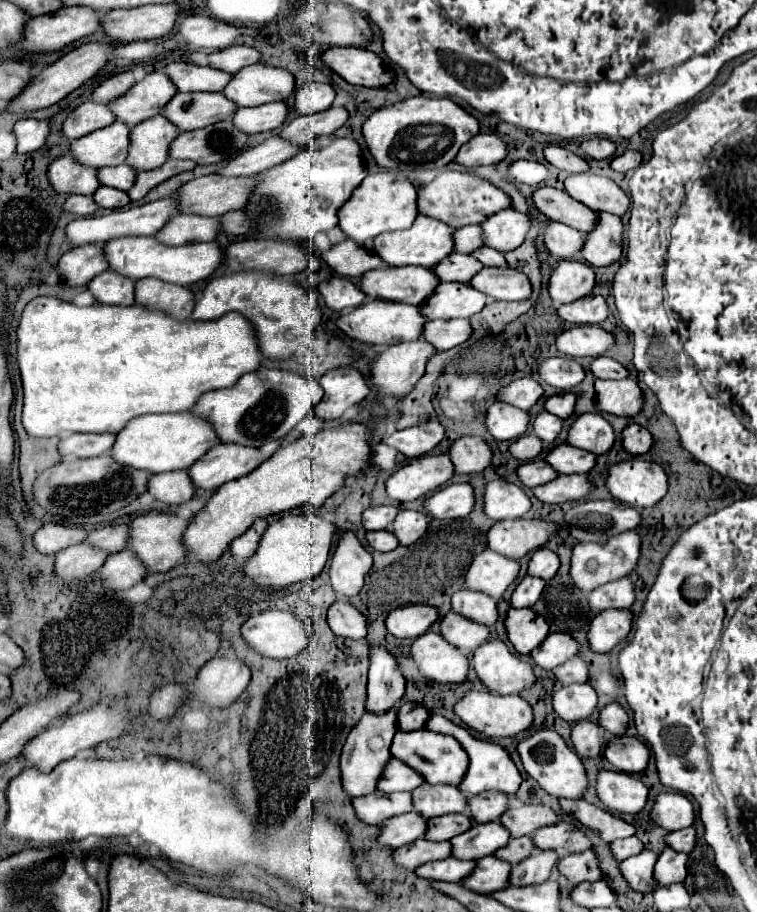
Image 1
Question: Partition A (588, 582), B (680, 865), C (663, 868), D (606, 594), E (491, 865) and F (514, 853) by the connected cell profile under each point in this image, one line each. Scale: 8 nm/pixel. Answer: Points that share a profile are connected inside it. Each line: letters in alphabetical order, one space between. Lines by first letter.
A
B C
D
E
F

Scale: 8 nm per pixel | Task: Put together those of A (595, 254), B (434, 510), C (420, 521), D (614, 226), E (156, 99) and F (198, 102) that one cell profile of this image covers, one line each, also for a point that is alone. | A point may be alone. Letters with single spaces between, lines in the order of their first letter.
A D
B
C
E
F

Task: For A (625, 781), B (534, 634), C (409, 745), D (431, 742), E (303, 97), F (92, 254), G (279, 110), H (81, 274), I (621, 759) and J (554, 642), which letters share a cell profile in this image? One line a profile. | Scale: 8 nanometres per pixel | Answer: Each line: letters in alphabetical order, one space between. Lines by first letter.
A
B
C D
E
F H
G
I
J

